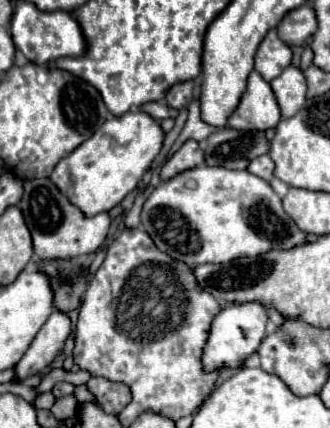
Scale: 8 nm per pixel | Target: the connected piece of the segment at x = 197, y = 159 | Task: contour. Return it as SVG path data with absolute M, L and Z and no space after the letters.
M188 140L160 170L160 180L166 182L170 180L172 176L180 174L180 172L186 172L186 170L192 170L196 166L202 166L204 164L204 152L200 152L200 146L198 142L194 140Z

